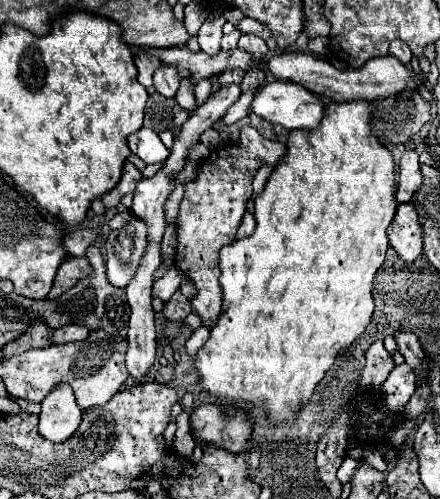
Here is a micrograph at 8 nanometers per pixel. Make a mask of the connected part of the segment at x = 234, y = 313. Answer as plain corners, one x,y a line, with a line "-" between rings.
356,100
356,102
344,102
336,104
330,102
326,106
326,116
320,124
320,128
314,130
292,130
288,134
288,154
274,166
272,176
266,182
266,188
262,194
254,198
254,216
256,216
256,230
252,236
246,236
242,240
236,240
234,244
228,244
220,250
220,286
222,286
222,312
216,322
216,326
210,330
210,338
206,344
196,352
194,366
200,378
200,386
208,390
212,396
228,398
228,400
244,400
254,402
266,408
268,422
272,426
278,426
282,422
290,424
296,420
302,406
310,402
310,396
314,388
320,384
324,374
332,368
338,354
348,348
354,340
358,340
364,330
368,328
372,314
374,314
374,298
372,298
372,286
374,276
380,270
386,250
388,250
388,236
386,230
394,218
396,212
396,176
394,176
394,158
392,154
372,136
370,130
370,108
368,102

